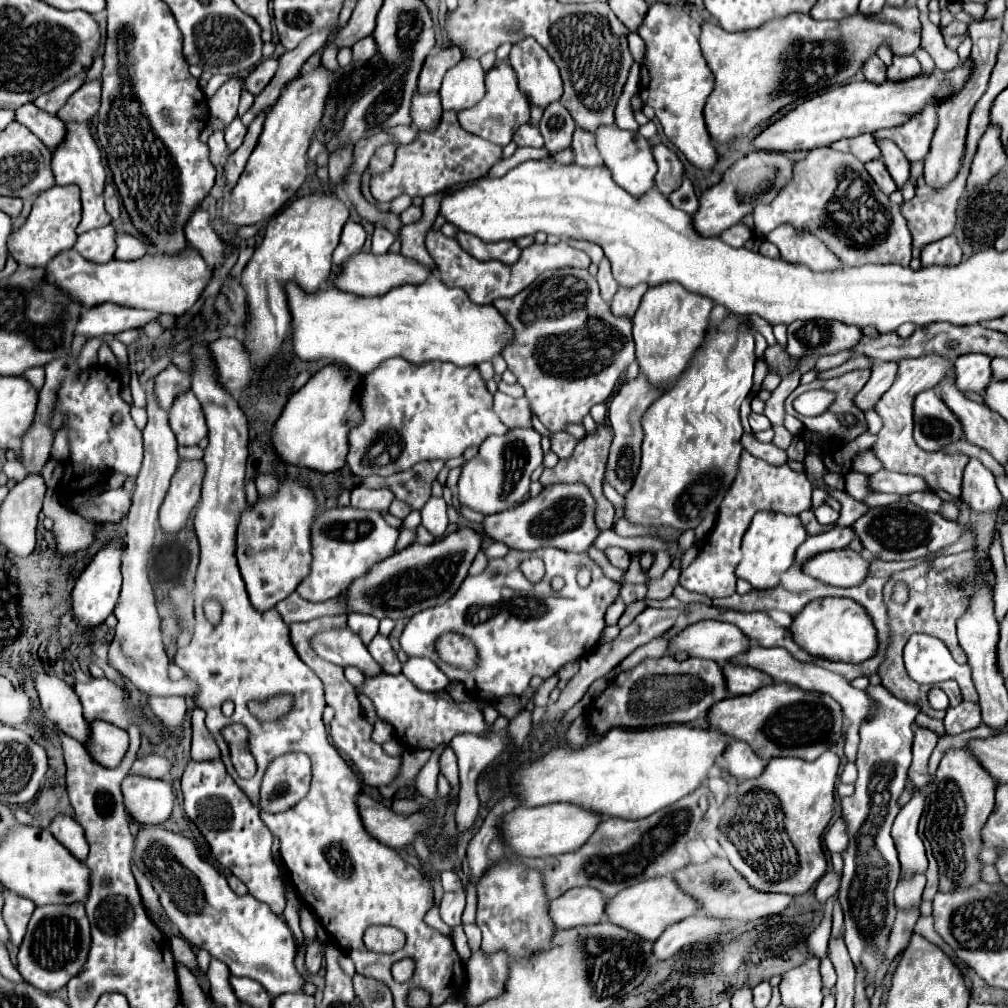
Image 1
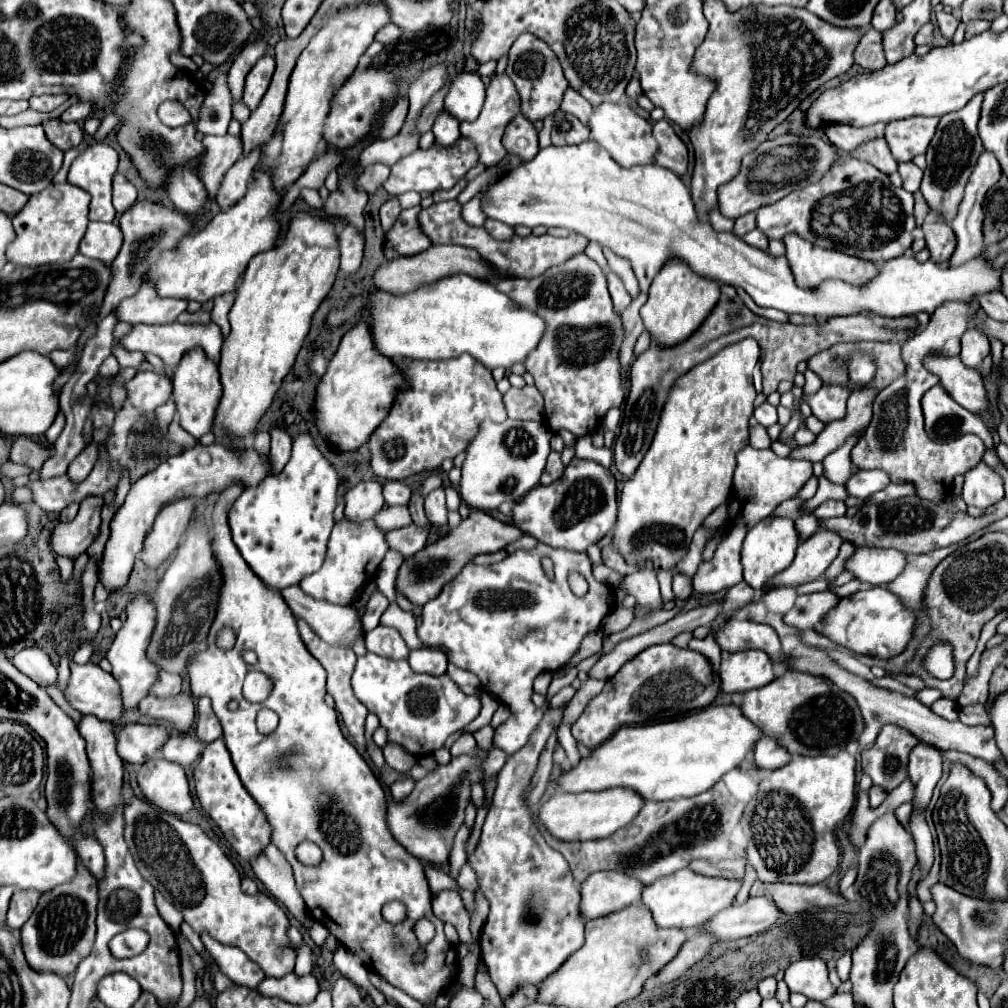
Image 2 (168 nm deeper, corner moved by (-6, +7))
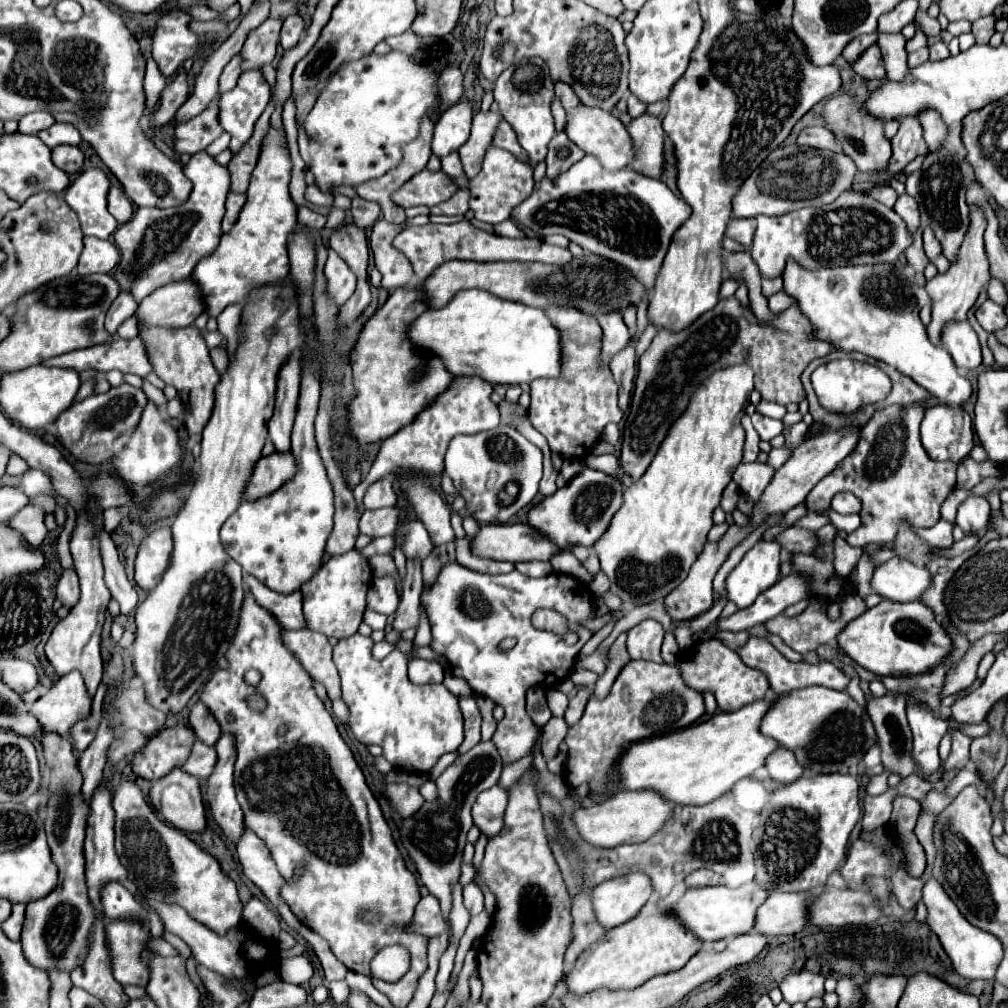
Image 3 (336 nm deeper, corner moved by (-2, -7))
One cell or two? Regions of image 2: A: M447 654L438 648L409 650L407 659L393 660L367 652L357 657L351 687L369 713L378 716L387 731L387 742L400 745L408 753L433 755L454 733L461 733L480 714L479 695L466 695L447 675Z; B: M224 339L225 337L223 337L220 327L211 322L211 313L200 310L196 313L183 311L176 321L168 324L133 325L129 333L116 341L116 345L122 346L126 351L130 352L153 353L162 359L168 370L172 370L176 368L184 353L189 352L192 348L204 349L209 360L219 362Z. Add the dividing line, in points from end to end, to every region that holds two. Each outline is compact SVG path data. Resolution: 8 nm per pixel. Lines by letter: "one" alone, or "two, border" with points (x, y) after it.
A: two, border (407, 659), (409, 666), (417, 672), (434, 675), (446, 674)
B: two, border (176, 320), (183, 323), (211, 322)

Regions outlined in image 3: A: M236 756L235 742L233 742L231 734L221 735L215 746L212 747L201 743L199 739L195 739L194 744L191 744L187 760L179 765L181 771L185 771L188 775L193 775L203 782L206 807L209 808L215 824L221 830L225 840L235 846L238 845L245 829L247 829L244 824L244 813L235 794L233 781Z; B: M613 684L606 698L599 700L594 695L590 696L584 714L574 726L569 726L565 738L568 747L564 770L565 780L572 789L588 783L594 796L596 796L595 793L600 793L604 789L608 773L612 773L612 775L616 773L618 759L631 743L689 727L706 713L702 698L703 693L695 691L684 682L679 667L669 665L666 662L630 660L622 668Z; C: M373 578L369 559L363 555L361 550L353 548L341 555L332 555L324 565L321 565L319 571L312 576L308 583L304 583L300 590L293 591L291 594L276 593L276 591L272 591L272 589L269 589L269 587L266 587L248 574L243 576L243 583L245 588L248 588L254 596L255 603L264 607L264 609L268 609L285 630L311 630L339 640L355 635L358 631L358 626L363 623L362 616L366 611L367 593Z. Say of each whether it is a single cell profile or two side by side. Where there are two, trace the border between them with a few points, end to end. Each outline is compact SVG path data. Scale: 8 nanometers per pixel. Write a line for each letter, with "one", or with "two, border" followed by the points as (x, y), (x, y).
A: two, border (215, 746), (216, 759), (211, 772), (203, 782)
B: one
C: two, border (300, 590), (302, 595), (302, 612), (309, 629)

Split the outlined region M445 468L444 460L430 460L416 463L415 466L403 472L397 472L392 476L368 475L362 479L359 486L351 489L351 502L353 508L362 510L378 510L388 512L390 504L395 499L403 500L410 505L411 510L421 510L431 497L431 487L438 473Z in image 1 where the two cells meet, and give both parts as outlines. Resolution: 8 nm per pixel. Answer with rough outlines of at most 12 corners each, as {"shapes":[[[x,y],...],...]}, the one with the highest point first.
{"shapes":[[[444,460],[422,461],[392,476],[365,476],[361,484],[387,488],[421,510]],[[353,487],[350,505],[388,512],[395,500],[387,488]]]}

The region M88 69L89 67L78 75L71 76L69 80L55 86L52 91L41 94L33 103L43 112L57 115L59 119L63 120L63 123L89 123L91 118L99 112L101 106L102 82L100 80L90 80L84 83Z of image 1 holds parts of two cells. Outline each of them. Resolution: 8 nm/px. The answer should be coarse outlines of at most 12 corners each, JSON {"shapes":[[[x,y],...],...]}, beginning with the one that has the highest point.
{"shapes":[[[89,67],[71,76],[33,103],[43,112],[58,115],[70,95],[85,84]],[[100,80],[70,95],[59,119],[89,123],[101,106]]]}

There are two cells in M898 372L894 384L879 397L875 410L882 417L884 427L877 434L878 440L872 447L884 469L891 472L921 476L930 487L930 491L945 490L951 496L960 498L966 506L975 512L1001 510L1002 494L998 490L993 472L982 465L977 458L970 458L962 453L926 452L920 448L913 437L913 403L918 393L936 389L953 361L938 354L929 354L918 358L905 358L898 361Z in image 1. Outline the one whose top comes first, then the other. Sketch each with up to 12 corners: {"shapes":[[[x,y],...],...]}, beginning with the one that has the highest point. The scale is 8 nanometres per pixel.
{"shapes":[[[898,361],[875,410],[872,447],[884,469],[921,476],[930,491],[961,497],[970,457],[926,452],[913,437],[913,403],[953,361]],[[977,458],[963,471],[960,502],[975,512],[1001,510],[993,472]]]}

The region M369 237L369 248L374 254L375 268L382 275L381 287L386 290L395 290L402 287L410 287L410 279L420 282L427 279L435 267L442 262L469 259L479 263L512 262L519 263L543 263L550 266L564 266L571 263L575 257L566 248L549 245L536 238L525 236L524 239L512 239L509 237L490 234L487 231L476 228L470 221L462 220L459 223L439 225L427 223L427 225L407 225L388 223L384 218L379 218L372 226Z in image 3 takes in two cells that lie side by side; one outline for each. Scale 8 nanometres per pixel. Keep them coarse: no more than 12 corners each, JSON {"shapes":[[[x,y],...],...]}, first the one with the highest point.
{"shapes":[[[379,218],[369,248],[381,287],[410,287],[412,263],[393,244],[407,226]],[[469,220],[409,224],[393,244],[427,279],[445,261],[564,266],[567,248]]]}

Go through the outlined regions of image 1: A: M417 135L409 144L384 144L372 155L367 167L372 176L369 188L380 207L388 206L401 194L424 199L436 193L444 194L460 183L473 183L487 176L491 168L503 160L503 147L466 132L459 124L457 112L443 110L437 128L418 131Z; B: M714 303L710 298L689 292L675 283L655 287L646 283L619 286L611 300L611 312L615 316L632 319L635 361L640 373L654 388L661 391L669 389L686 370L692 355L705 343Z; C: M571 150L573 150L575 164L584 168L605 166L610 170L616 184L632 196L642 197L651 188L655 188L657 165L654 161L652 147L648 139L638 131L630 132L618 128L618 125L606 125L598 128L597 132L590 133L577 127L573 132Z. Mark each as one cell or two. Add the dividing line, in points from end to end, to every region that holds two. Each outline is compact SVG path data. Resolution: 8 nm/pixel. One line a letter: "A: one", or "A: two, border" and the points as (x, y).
A: two, border (398, 144), (394, 152), (393, 162), (389, 168), (372, 177)
B: two, border (651, 287), (641, 297), (641, 301), (632, 318)
C: two, border (595, 133), (595, 147), (604, 165)

